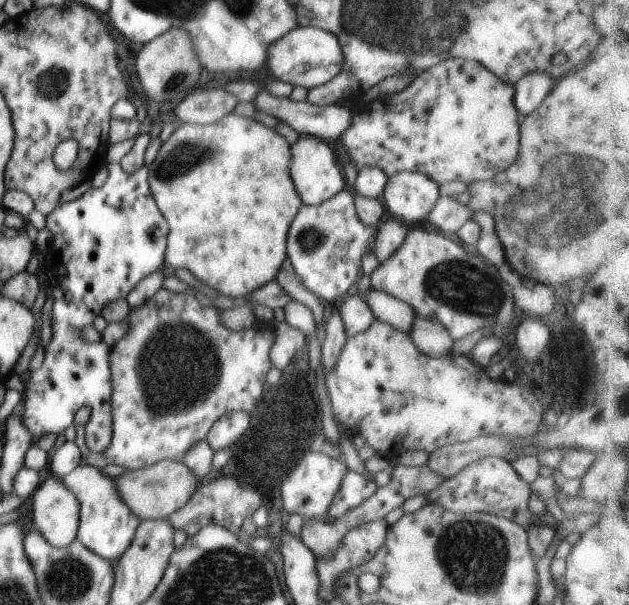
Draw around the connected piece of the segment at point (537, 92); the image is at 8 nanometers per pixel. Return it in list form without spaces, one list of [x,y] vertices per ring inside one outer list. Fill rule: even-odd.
[[[535,71],[523,75],[515,84],[514,94],[519,117],[522,119],[532,113],[556,84],[556,78],[547,71]]]

